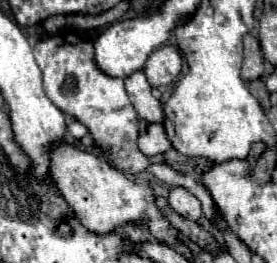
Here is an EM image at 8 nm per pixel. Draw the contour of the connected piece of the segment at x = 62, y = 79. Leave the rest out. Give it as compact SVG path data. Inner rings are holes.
M59 33L59 35L49 35L45 39L41 39L35 47L33 47L33 55L37 65L43 71L43 89L47 93L47 97L67 115L75 117L79 123L83 123L89 133L93 135L95 143L109 153L111 161L127 171L127 173L139 173L139 171L151 171L157 175L157 179L161 179L163 183L167 183L169 187L183 187L189 193L193 193L201 205L203 205L203 215L215 225L217 223L217 215L213 209L213 199L207 193L207 189L197 183L193 177L183 175L173 171L167 165L155 165L151 163L139 149L137 149L137 135L139 135L139 119L137 113L123 89L123 79L117 77L109 77L107 73L103 73L97 63L93 61L93 43L85 41L85 39L71 39L67 33Z

